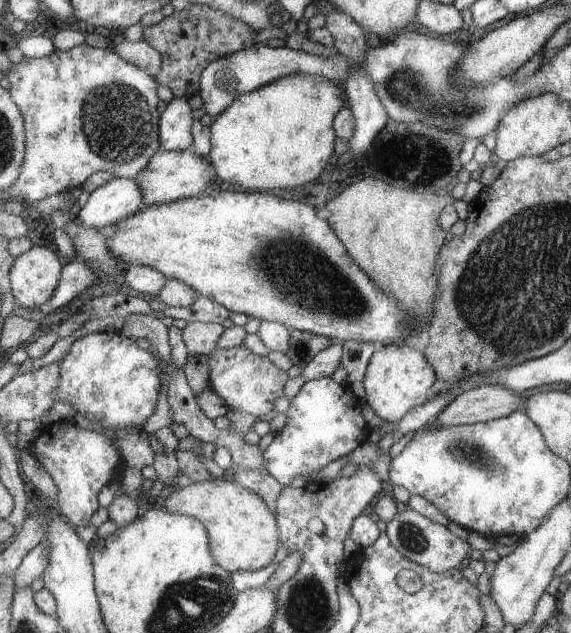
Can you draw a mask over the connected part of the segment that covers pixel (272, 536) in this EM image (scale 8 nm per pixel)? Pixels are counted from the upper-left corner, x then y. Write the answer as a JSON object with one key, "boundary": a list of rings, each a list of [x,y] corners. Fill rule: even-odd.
{"boundary":[[[220,478],[177,487],[165,500],[165,509],[171,513],[190,515],[200,519],[210,533],[212,555],[216,563],[231,573],[262,571],[272,565],[282,547],[277,515],[262,495]]]}

